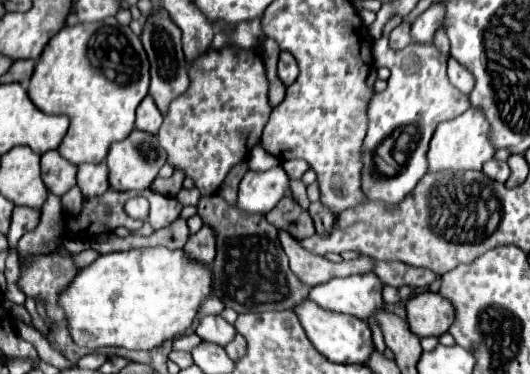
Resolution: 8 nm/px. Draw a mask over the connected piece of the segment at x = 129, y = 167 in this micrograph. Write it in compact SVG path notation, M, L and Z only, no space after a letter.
M132 130L132 134L110 146L106 164L108 164L108 180L110 180L110 188L112 190L144 190L150 188L150 184L154 182L154 178L158 176L158 170L164 166L166 162L166 154L164 148L160 146L160 142L156 142L156 136L148 134L148 132L140 132L140 130Z

